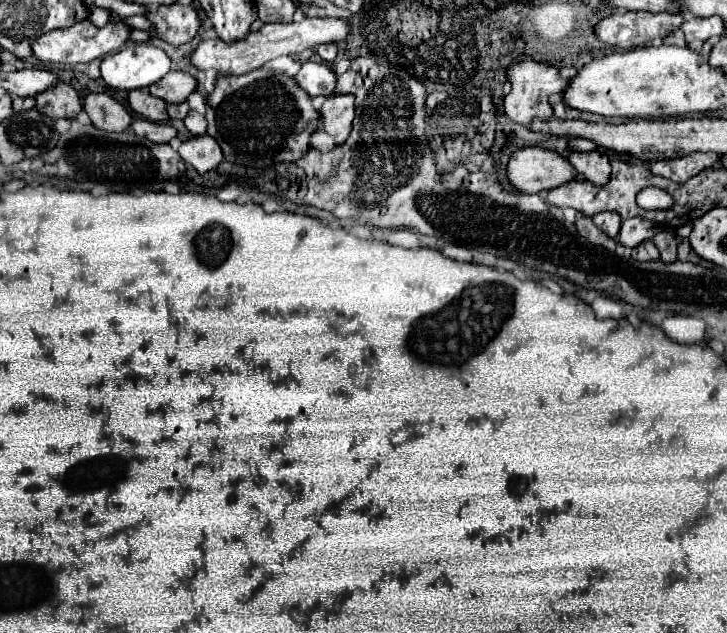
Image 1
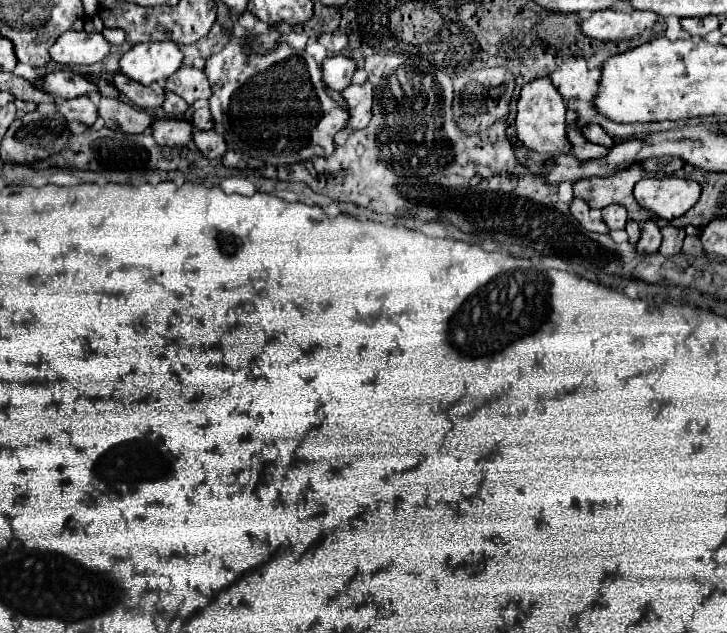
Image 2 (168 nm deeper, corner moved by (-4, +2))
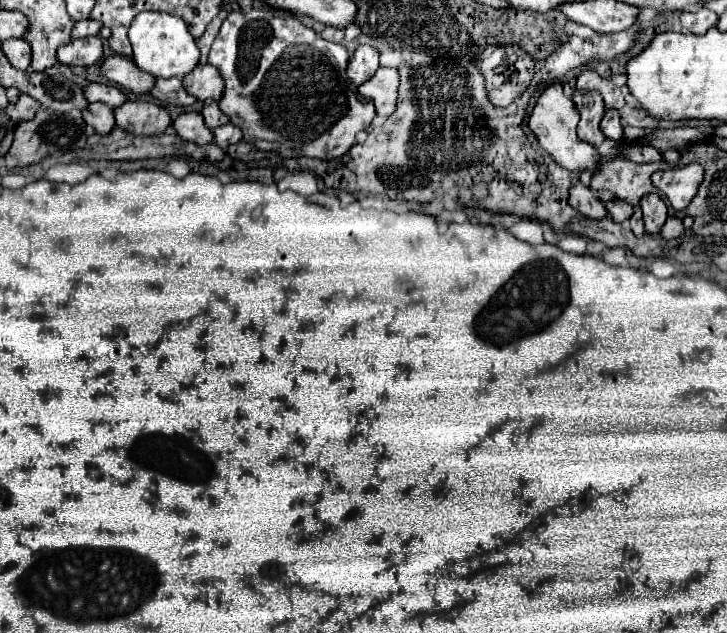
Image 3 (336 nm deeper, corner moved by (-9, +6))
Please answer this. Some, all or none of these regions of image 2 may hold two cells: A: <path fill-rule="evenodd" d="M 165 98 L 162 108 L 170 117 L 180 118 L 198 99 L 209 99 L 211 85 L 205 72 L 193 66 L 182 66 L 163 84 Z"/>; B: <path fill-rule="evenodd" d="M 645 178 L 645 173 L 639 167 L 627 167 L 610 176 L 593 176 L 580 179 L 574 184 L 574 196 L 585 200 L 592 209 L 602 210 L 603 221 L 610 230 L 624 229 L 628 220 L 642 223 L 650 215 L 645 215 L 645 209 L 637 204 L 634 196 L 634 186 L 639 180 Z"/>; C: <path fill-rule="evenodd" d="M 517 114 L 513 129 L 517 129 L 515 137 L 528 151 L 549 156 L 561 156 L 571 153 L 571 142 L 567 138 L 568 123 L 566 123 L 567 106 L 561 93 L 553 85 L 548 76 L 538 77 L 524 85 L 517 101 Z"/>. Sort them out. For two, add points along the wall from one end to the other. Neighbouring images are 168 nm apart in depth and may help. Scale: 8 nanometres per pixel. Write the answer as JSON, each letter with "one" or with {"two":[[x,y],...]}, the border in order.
{"A":{"two":[[166,90],[178,94],[189,106]]},"B":{"two":[[602,210],[611,203],[620,204],[627,211],[628,219]]},"C":"one"}

